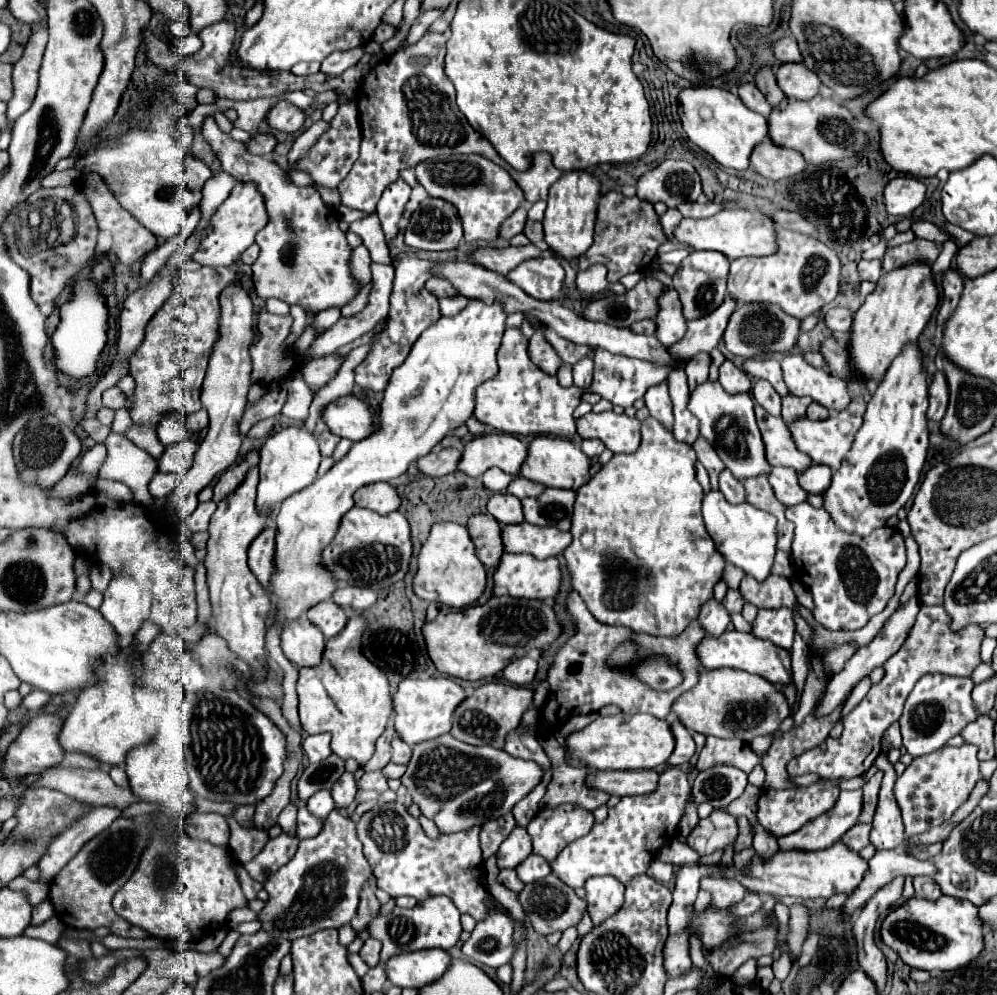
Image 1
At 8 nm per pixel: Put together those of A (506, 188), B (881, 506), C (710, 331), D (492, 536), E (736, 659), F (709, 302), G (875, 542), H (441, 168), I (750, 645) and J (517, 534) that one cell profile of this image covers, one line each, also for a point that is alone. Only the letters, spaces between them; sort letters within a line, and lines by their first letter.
A H
B
C
D
E I
F
G
J

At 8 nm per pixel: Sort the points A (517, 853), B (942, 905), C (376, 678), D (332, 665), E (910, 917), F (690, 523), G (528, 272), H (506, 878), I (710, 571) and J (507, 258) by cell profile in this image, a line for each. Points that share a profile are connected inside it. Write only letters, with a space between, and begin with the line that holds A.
A
B E
C D
F I
G
H
J

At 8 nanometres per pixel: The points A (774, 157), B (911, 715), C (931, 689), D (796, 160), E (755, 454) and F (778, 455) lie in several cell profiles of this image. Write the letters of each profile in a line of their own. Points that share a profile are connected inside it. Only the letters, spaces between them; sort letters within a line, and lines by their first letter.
A D
B C
E
F

